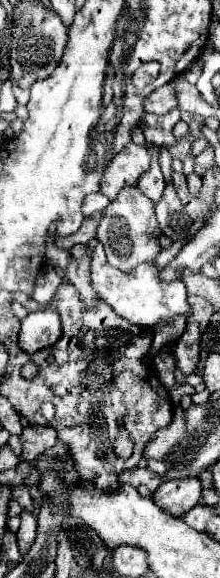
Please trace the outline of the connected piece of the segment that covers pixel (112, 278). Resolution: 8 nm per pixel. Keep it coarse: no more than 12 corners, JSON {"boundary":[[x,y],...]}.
{"boundary":[[94,247],[94,291],[118,315],[154,329],[188,315],[182,281],[142,263],[130,273]]}

